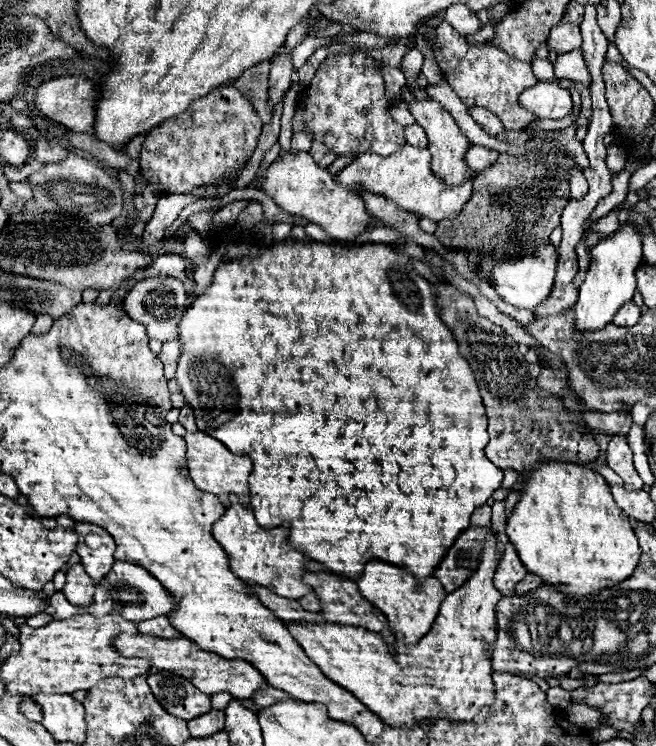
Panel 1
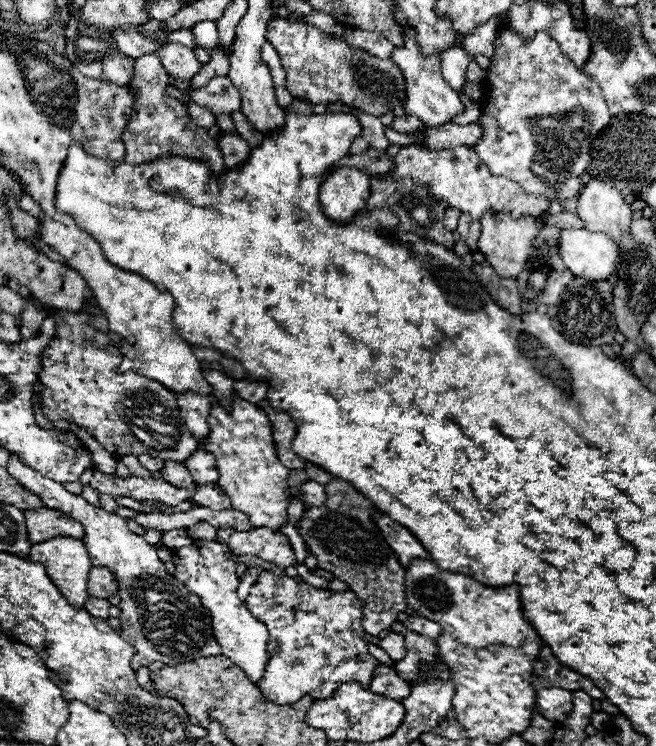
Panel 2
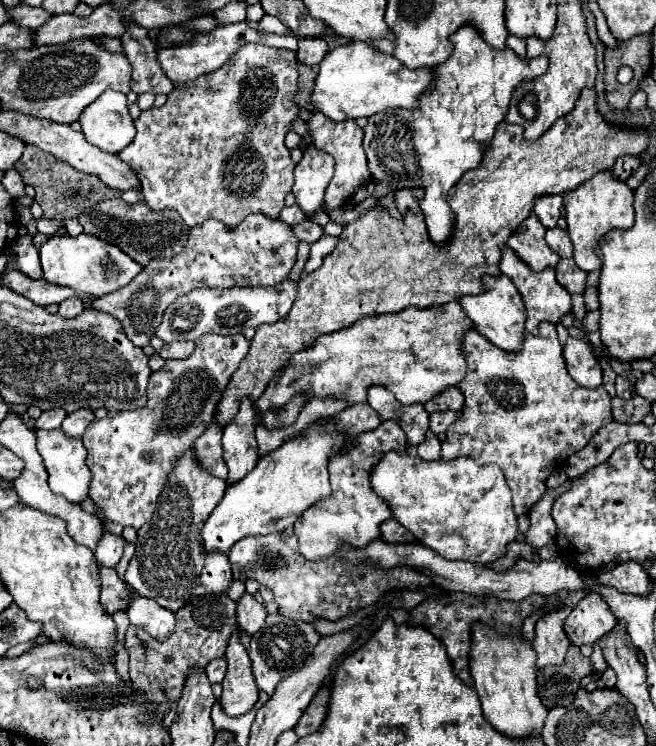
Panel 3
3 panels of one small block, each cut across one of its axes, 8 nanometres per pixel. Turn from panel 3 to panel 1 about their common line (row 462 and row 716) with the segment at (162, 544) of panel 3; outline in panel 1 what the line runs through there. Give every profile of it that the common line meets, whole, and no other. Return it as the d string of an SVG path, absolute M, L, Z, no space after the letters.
M158 672L148 676L148 684L156 700L162 704L162 708L174 714L176 718L192 720L212 710L210 696L204 696L198 688L194 688L182 676L176 676L170 672Z

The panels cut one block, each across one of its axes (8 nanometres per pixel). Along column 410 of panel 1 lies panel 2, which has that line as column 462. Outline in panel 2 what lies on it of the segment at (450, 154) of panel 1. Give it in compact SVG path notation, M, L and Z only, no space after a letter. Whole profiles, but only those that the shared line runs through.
M404 28L404 46L396 48L390 58L396 60L396 64L400 66L400 70L404 72L404 78L406 78L406 100L404 100L406 114L420 116L424 126L436 128L436 126L444 126L444 124L452 122L454 116L464 112L464 104L462 104L460 96L442 78L440 54L436 54L436 56L422 56L422 52L416 46L416 38L414 38L412 30Z

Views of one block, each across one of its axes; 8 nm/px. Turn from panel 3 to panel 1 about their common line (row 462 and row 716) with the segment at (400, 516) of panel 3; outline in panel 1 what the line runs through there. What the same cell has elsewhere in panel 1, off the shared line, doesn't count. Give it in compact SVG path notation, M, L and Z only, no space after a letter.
M492 534L482 550L482 562L474 576L458 590L450 592L440 606L438 618L430 632L420 638L416 644L402 644L394 642L394 656L388 644L382 640L378 632L368 632L360 628L350 628L342 624L286 624L292 636L300 642L306 650L310 660L318 664L318 668L336 684L350 690L370 712L382 718L384 724L392 728L406 728L422 726L424 730L430 728L422 724L422 720L452 720L452 722L468 722L474 720L484 708L494 704L494 684L492 684L492 664L490 664L490 650L496 642L496 604L500 602L502 594L492 586L492 578L496 572L496 536Z

